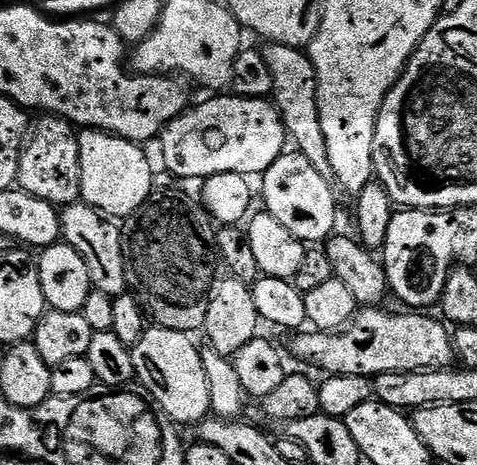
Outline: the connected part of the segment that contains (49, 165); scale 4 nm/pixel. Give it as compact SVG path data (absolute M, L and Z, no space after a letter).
M46 114L41 119L39 124L37 121L33 125L32 135L27 139L18 160L17 187L40 198L45 204L65 206L79 203L82 194L79 133L75 125L61 116Z

